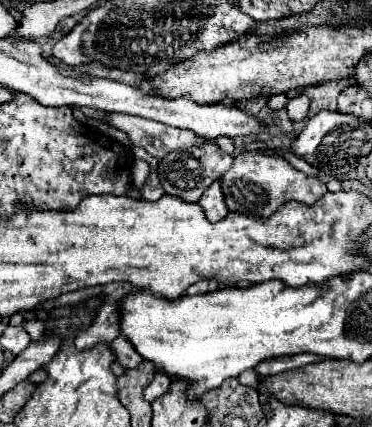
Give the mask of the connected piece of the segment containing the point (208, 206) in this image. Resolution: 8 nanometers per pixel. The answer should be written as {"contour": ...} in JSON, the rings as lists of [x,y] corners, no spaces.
{"contour":[[[213,181],[209,185],[209,189],[203,193],[203,197],[199,199],[199,205],[203,207],[205,215],[209,217],[209,221],[221,221],[229,211],[227,211],[227,205],[225,205],[225,199],[223,199],[223,193],[221,193],[221,185],[219,181]]]}

